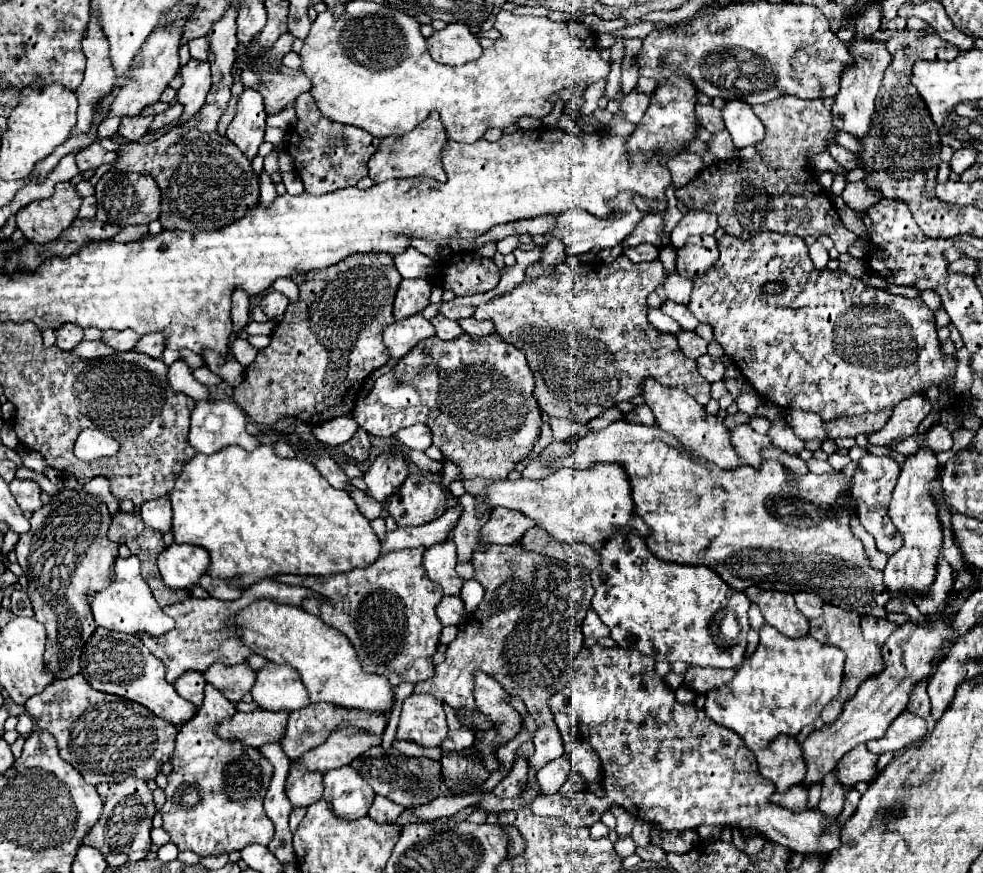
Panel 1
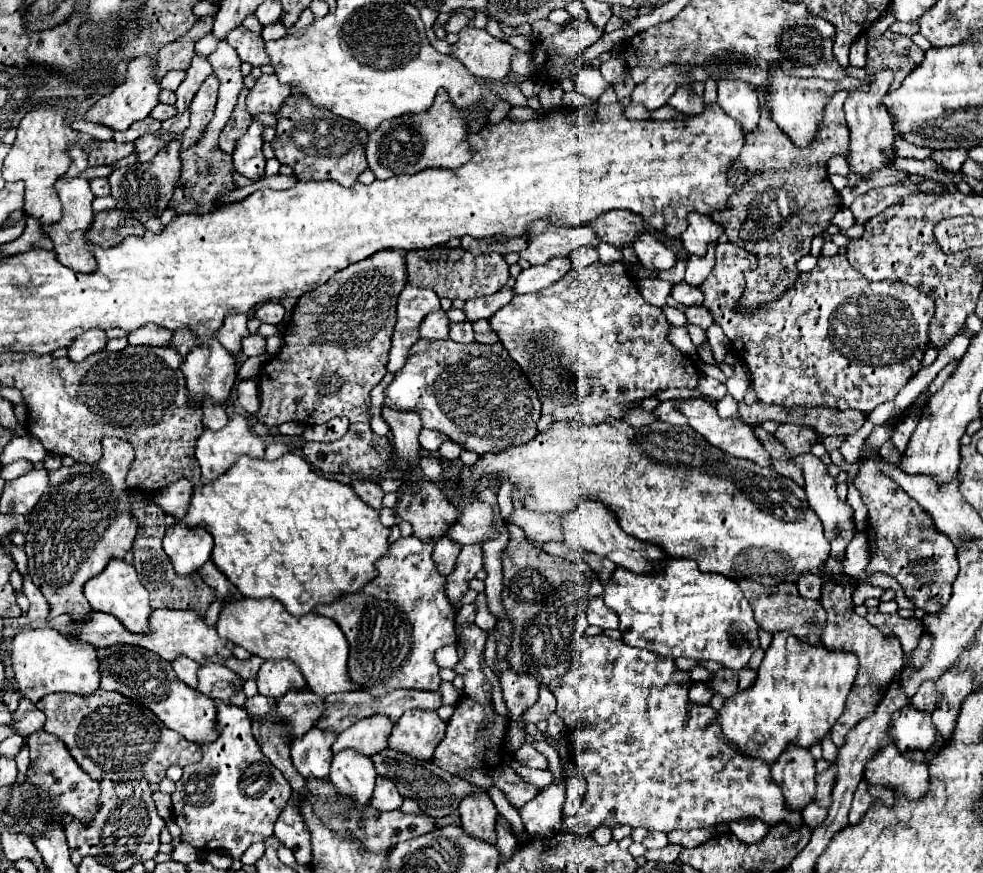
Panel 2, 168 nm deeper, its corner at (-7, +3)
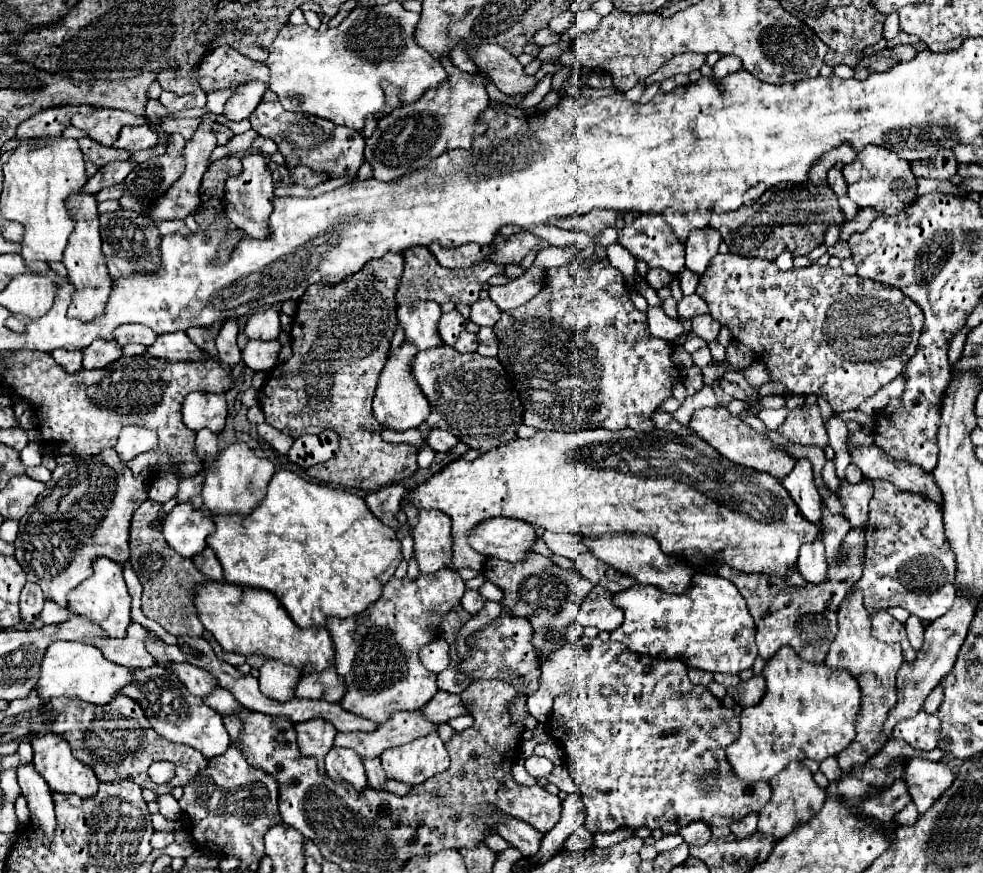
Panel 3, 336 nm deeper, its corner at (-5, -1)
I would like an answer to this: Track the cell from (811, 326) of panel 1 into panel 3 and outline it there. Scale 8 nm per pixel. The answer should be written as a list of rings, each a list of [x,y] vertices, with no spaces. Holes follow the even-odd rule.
[[[718,253],[712,261],[710,267],[706,269],[706,275],[702,275],[700,285],[696,289],[696,293],[700,293],[700,297],[708,303],[710,315],[714,319],[718,319],[724,327],[730,329],[732,339],[746,345],[754,357],[758,361],[762,361],[768,369],[768,377],[772,383],[778,383],[784,387],[784,397],[794,397],[794,395],[820,395],[824,397],[832,409],[836,413],[840,411],[850,411],[850,409],[858,409],[868,397],[872,397],[880,387],[884,387],[886,383],[890,383],[892,379],[896,379],[902,373],[902,367],[906,365],[906,361],[912,359],[912,355],[916,353],[918,347],[918,337],[922,331],[922,309],[908,297],[902,295],[902,291],[898,291],[896,287],[886,287],[884,283],[874,283],[870,279],[862,279],[860,275],[848,275],[844,273],[840,267],[820,267],[820,265],[808,265],[804,269],[790,269],[790,271],[780,271],[774,263],[766,261],[766,259],[756,259],[756,257],[742,257],[742,255],[732,255],[732,253]]]

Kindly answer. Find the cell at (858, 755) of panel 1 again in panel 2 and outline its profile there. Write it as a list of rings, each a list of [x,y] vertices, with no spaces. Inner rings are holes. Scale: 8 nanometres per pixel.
[[[896,745],[880,749],[876,757],[868,761],[864,777],[870,785],[888,787],[906,799],[920,799],[930,791],[928,763],[908,759],[896,749]]]

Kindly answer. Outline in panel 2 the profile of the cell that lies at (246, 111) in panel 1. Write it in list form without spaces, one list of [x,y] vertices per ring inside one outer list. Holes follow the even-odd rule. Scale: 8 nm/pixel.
[[[252,121],[252,125],[248,127],[246,135],[240,139],[232,159],[234,159],[234,171],[238,171],[240,175],[258,181],[264,175],[264,167],[266,167],[266,157],[262,155],[262,129],[264,125],[258,121]]]

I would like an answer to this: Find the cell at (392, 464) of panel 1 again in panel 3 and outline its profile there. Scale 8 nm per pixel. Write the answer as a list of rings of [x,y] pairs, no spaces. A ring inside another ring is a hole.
[[[404,341],[398,351],[390,353],[388,363],[380,375],[380,381],[376,387],[376,397],[374,397],[374,417],[382,423],[384,429],[394,429],[394,431],[418,429],[430,415],[428,401],[422,395],[420,387],[416,385],[416,381],[410,373],[410,361],[412,361],[414,353],[416,353],[416,349]]]

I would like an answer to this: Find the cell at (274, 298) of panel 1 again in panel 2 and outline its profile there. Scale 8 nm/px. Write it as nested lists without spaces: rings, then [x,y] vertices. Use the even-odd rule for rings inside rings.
[[[268,301],[268,303],[262,303],[258,309],[256,309],[256,315],[262,323],[270,323],[270,325],[278,325],[284,317],[284,307],[276,301]]]

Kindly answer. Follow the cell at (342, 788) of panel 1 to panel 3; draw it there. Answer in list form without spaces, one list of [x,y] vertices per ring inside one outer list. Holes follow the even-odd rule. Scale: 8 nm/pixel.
[[[332,747],[330,753],[326,755],[326,775],[334,783],[344,781],[358,791],[368,787],[362,759],[354,751],[344,749],[344,747]]]

